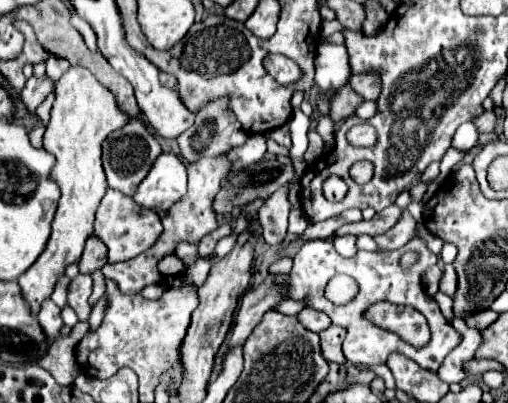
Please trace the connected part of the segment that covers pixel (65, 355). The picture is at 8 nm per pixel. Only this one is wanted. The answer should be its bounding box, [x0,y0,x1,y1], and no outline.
[40,321,89,386]

